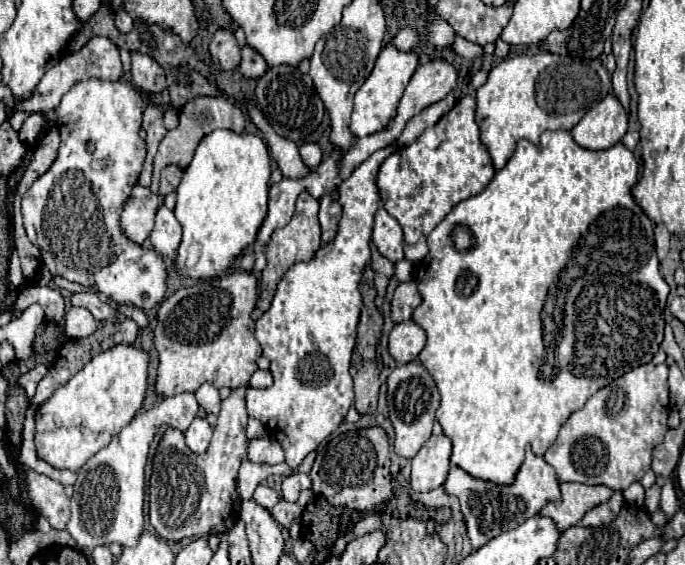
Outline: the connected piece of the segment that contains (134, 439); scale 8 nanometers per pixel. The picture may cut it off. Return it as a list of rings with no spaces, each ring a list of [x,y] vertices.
[[[203,384],[199,388],[199,400],[195,394],[177,394],[171,398],[161,398],[151,410],[137,414],[113,440],[107,448],[99,450],[95,456],[91,456],[85,466],[77,472],[77,482],[75,482],[75,494],[71,498],[71,518],[65,526],[65,530],[71,534],[71,538],[77,542],[79,548],[97,548],[97,546],[107,546],[107,544],[121,544],[121,546],[135,546],[141,532],[143,532],[143,486],[145,486],[145,464],[147,464],[147,452],[149,452],[149,444],[153,440],[153,434],[159,426],[171,426],[171,428],[179,428],[181,432],[185,432],[189,428],[189,424],[195,418],[197,408],[205,408],[205,412],[213,412],[219,414],[221,410],[221,398],[219,398],[219,390],[211,384]]]

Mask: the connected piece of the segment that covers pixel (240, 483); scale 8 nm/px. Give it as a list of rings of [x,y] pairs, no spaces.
[[[249,460],[241,462],[239,468],[239,476],[237,476],[237,494],[241,496],[241,500],[249,500],[253,496],[253,490],[261,484],[261,480],[265,480],[271,474],[293,474],[291,468],[287,468],[287,464],[277,464],[277,466],[267,466],[267,464],[251,464]]]

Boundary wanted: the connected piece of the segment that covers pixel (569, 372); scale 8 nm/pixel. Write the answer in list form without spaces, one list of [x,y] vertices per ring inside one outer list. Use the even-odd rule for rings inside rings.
[[[565,130],[543,132],[541,148],[527,140],[521,140],[507,166],[493,176],[491,184],[481,194],[459,202],[429,234],[429,254],[415,268],[415,282],[423,302],[415,308],[413,322],[417,322],[427,334],[427,344],[419,354],[419,362],[433,376],[441,394],[437,420],[443,428],[443,434],[449,436],[449,440],[453,442],[451,464],[457,464],[465,472],[471,472],[471,476],[475,478],[491,480],[497,484],[511,484],[515,472],[519,470],[519,464],[523,462],[523,452],[527,444],[531,444],[535,456],[543,456],[543,452],[553,444],[559,428],[569,420],[575,410],[583,408],[585,400],[591,394],[595,394],[615,378],[623,376],[625,372],[651,362],[663,340],[663,308],[669,286],[659,274],[659,260],[653,240],[655,224],[647,218],[647,214],[631,194],[631,188],[637,184],[637,180],[639,166],[635,154],[627,150],[621,142],[607,150],[595,152],[577,146],[571,134]],[[459,228],[469,234],[471,246],[455,246],[455,234]]]

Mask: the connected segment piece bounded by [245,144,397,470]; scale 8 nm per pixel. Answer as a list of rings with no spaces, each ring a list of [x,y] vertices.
[[[387,146],[373,156],[369,156],[353,174],[343,182],[343,188],[339,190],[339,204],[341,204],[341,220],[339,230],[335,238],[321,246],[313,260],[293,264],[281,282],[277,284],[275,298],[271,302],[271,308],[257,320],[255,324],[255,338],[263,348],[263,356],[271,362],[271,374],[273,374],[273,386],[259,390],[259,388],[247,388],[247,414],[257,418],[265,424],[265,428],[273,434],[283,452],[285,462],[295,470],[301,460],[313,452],[321,440],[325,440],[345,418],[349,406],[353,404],[353,380],[349,374],[349,362],[355,348],[355,334],[357,334],[357,322],[361,313],[361,293],[359,285],[365,266],[369,264],[369,240],[373,230],[373,216],[379,208],[379,190],[377,190],[377,172],[381,162],[391,156],[397,150],[397,146]]]

